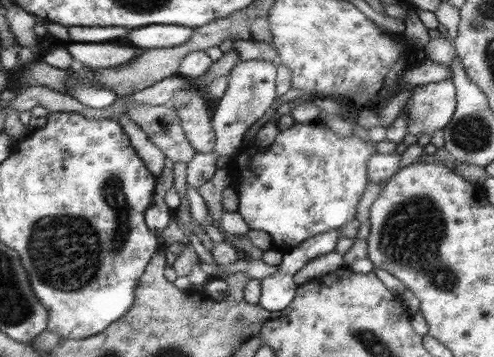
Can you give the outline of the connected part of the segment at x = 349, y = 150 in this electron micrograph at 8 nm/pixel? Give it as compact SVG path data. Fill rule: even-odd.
M318 118L308 123L298 123L294 121L290 127L280 130L274 137L273 142L266 146L266 149L259 149L256 146L246 147L244 150L237 151L224 163L228 175L231 178L231 185L236 186L236 191L234 192L236 196L235 211L240 215L240 218L246 223L246 226L250 230L264 231L264 233L267 233L267 235L270 236L270 240L272 240L272 248L282 251L283 253L298 247L302 241L319 236L320 233L338 230L355 219L355 207L361 199L362 192L366 189L366 184L369 183L367 179L367 161L369 157L376 152L374 148L375 144L376 143L361 140L360 137L356 137L356 135L353 134L339 136L332 128L318 121Z

